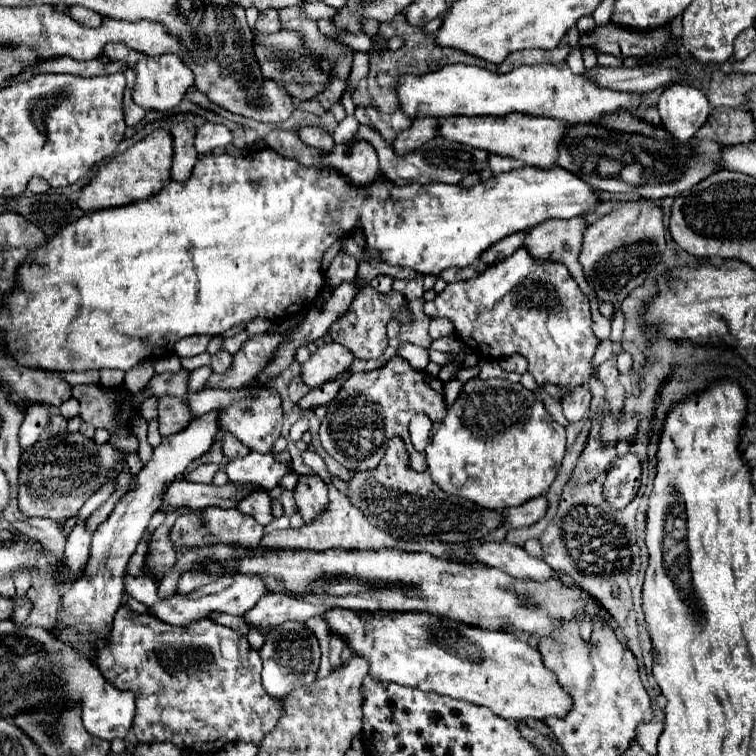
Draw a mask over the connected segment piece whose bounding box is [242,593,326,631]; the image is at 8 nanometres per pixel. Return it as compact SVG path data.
M266 595L262 599L258 599L258 603L244 613L244 623L256 629L272 629L276 625L280 625L286 619L294 619L294 621L306 621L312 615L320 615L326 613L324 605L312 605L306 601L298 601L294 597L278 597L278 595Z

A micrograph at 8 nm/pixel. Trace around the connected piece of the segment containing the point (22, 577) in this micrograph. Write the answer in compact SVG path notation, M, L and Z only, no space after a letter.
M18 573L18 575L14 577L14 583L16 583L16 597L26 599L26 591L32 587L32 577L30 577L30 573Z

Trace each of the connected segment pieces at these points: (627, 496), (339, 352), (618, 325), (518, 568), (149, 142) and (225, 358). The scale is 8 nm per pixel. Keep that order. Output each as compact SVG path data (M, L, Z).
M634 453L620 455L608 469L604 481L604 497L608 505L614 509L626 507L640 487L640 477L642 477L640 459Z
M324 343L316 353L310 355L306 363L300 365L300 379L314 389L344 373L352 359L354 355L348 349L342 349L338 343Z
M618 311L612 319L612 333L610 333L610 339L612 343L618 343L620 337L622 337L622 331L624 331L624 317L622 317L622 311Z
M484 541L468 549L468 557L482 561L490 567L498 567L514 577L532 577L536 581L546 581L554 571L540 559L530 557L522 547L510 545L506 541Z
M158 129L146 139L134 143L130 149L126 149L122 155L116 155L110 163L106 163L96 177L80 191L78 207L82 211L98 211L98 209L110 209L110 207L122 207L130 205L138 199L148 199L154 193L162 189L164 183L170 181L170 167L172 167L172 137L168 131Z
M218 351L212 355L212 361L210 361L210 367L214 373L224 373L226 369L230 369L232 365L232 355L228 351Z

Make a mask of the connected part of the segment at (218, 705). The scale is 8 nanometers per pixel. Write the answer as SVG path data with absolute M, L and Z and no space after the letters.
M120 607L116 617L114 617L114 629L110 631L110 637L106 641L98 641L98 659L96 659L96 665L100 669L100 673L106 677L106 681L110 681L116 689L130 689L134 691L136 695L136 715L134 715L134 733L136 733L136 739L140 743L160 743L160 741L170 741L174 745L178 745L180 749L188 749L188 751L194 751L194 753L200 753L200 755L206 755L206 753L214 753L214 751L220 751L226 743L232 743L232 741L246 741L246 743L254 743L258 745L262 741L262 737L266 733L270 733L270 729L274 729L274 725L278 723L278 717L282 715L282 705L268 697L266 691L262 689L262 683L260 683L260 671L262 671L262 661L260 661L260 655L258 651L254 651L246 639L246 635L230 629L230 627L224 627L224 625L218 625L216 621L212 619L202 619L202 621L194 621L194 625L186 625L186 627L172 627L172 625L166 625L164 621L160 621L158 617L152 617L150 613L144 613L144 615L138 615L138 613L130 613L128 607Z

